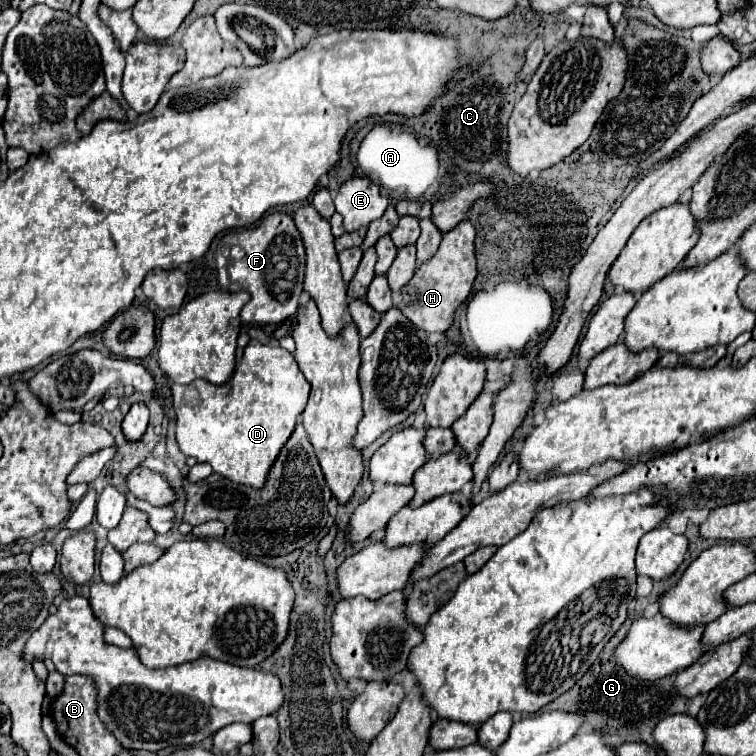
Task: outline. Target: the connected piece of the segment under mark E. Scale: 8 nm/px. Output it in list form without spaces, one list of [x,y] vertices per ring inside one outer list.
[[[352,178],[340,186],[334,204],[344,218],[346,232],[352,232],[378,220],[388,208],[390,198],[370,178]]]

